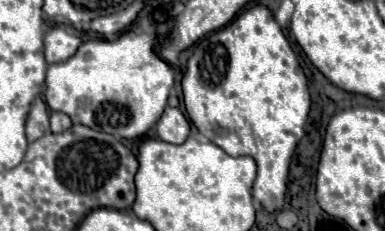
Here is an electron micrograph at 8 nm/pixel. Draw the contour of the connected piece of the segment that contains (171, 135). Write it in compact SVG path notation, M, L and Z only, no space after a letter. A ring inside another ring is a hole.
M166 107L160 121L156 123L158 137L166 143L184 143L190 135L190 123L186 121L184 113L176 107Z

